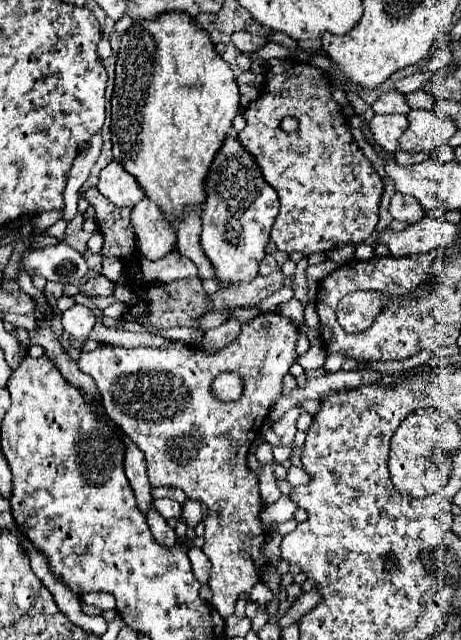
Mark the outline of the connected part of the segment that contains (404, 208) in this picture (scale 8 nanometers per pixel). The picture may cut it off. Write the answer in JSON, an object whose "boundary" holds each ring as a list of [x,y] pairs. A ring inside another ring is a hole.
{"boundary":[[[394,194],[392,202],[390,202],[390,214],[394,216],[394,220],[404,220],[408,224],[416,224],[426,216],[426,210],[418,204],[414,197]]]}

